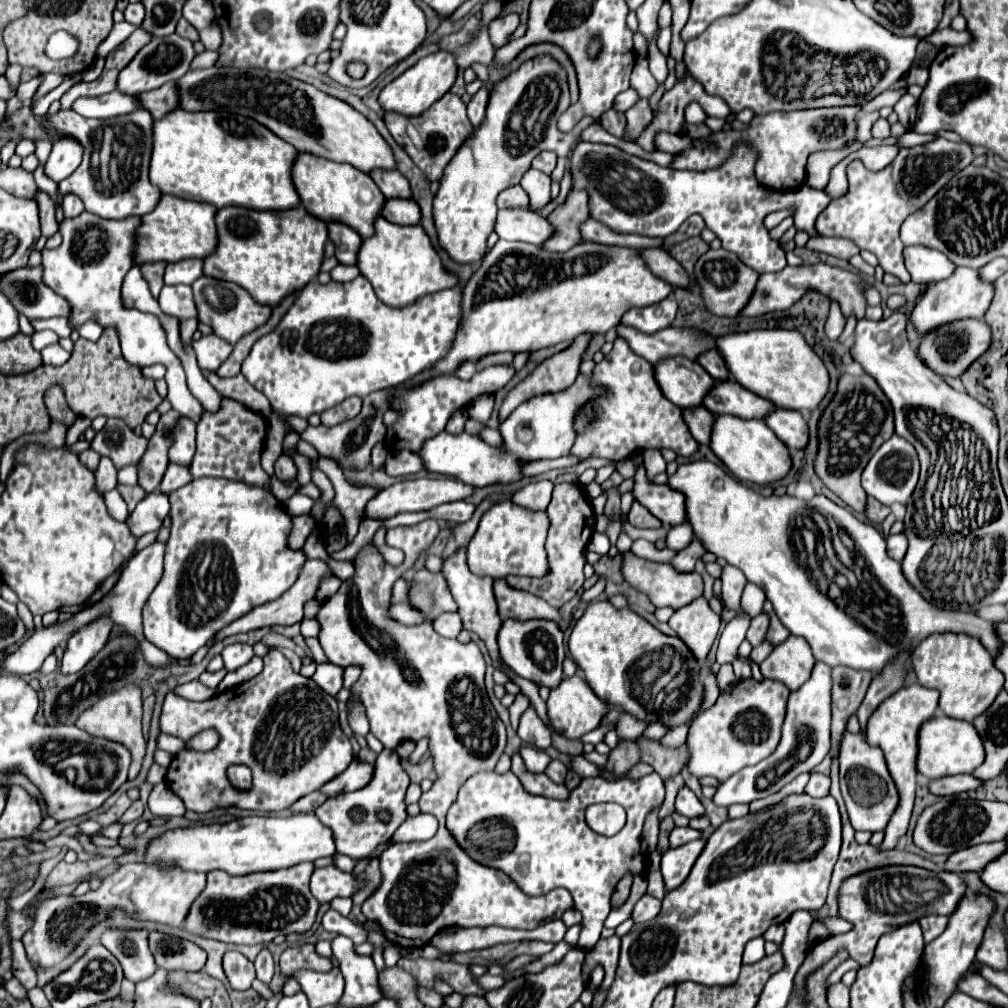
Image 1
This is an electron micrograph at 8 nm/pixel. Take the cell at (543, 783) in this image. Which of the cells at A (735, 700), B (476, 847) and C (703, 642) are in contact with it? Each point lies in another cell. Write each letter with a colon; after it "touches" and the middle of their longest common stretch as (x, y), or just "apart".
A: apart
B: touches (536, 793)
C: apart

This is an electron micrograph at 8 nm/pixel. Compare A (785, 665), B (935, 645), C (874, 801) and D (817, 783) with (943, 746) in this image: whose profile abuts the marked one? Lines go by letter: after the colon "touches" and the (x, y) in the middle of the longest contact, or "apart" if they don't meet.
A: apart
B: touches (955, 718)
C: apart
D: apart

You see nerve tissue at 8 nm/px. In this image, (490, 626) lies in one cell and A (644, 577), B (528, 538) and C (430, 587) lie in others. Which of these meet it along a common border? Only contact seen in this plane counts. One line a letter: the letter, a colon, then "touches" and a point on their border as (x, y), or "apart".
A: apart
B: touches (471, 570)
C: touches (449, 590)

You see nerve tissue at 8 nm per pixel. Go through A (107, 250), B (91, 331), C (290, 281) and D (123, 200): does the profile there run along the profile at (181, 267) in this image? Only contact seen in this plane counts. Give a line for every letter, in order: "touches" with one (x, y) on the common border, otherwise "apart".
A: apart
B: apart
C: touches (203, 268)
D: apart

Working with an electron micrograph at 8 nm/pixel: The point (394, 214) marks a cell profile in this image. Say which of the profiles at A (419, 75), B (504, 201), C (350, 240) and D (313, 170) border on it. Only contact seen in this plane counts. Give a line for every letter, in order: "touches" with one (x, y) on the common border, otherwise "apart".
A: apart
B: apart
C: apart
D: touches (383, 208)

